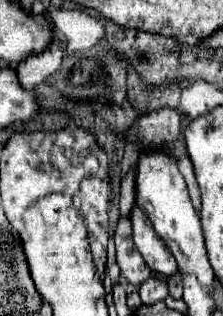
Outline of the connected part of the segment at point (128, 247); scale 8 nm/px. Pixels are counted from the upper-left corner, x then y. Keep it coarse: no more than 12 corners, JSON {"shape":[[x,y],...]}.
{"shape":[[120,217],[114,243],[116,263],[132,283],[152,271],[132,241],[128,217]]}

